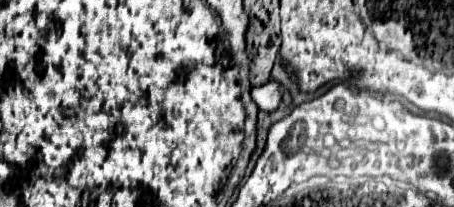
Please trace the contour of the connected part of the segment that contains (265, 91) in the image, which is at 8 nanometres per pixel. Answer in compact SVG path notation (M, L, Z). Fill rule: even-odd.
M269 80L263 86L255 86L251 90L251 98L259 106L259 110L263 110L263 112L275 112L277 106L279 106L279 100L281 100L279 82Z

